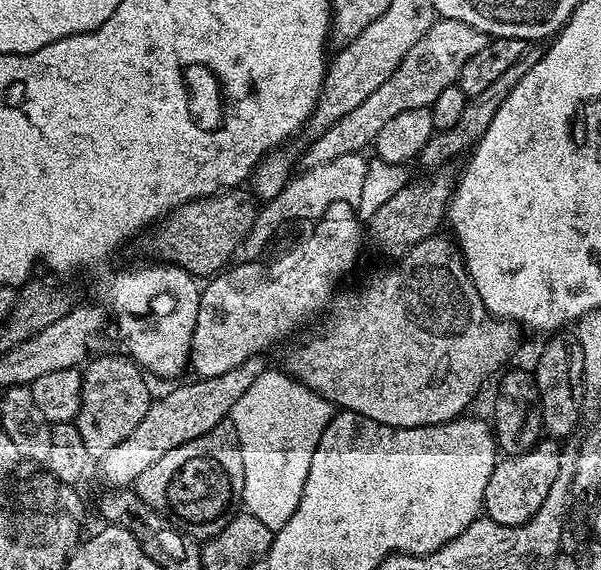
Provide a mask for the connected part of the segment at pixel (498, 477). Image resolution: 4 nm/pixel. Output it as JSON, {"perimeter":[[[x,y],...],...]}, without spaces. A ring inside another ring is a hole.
{"perimeter":[[[542,439],[526,453],[498,460],[491,479],[487,479],[484,516],[503,527],[515,527],[531,520],[539,507],[543,507],[543,499],[547,499],[547,491],[551,491],[551,483],[555,483],[555,475],[559,473],[563,449],[557,445],[560,444],[556,440]]]}

